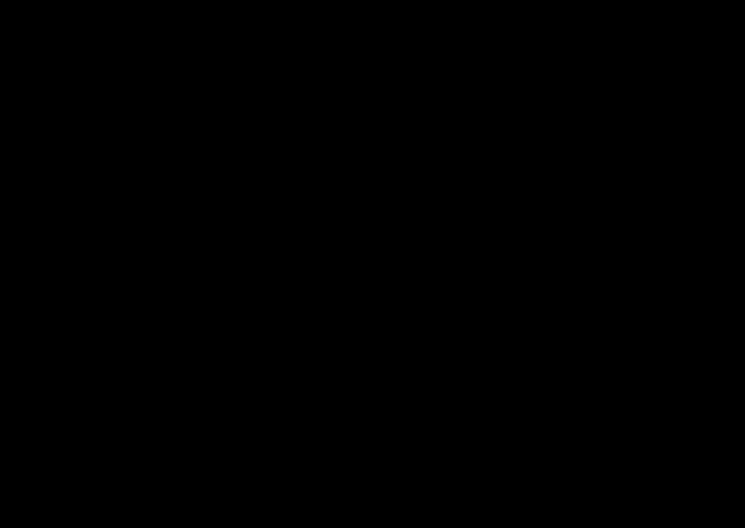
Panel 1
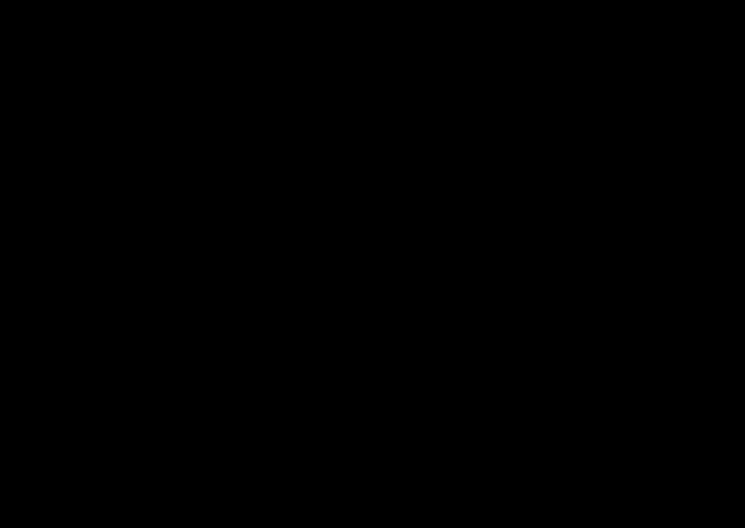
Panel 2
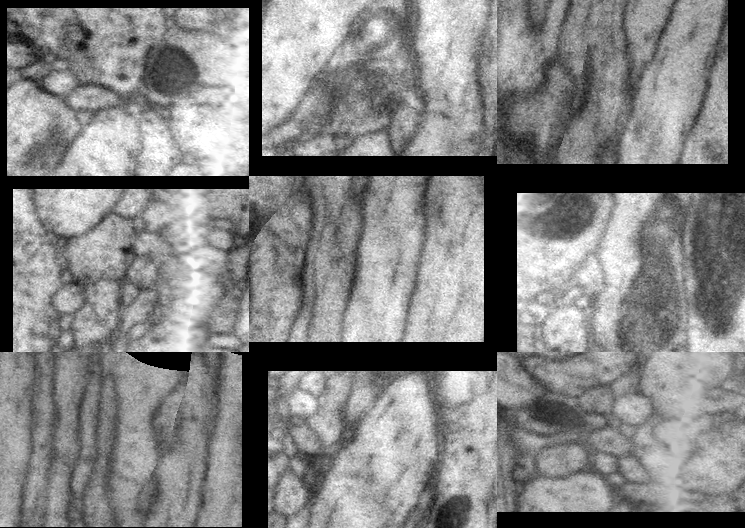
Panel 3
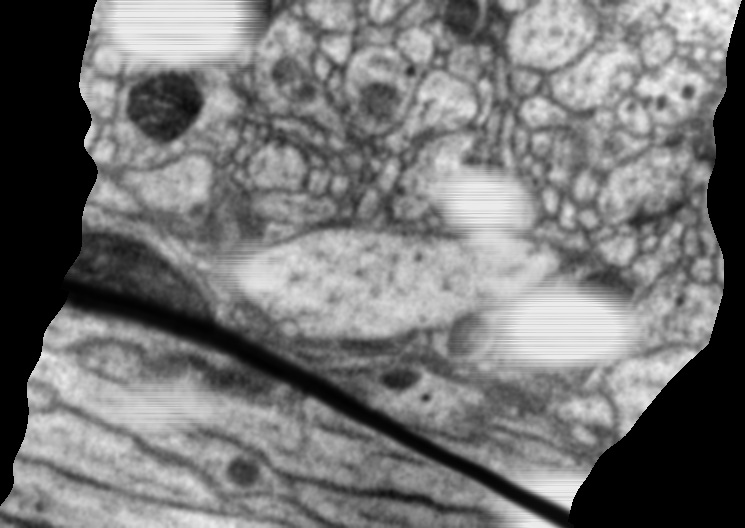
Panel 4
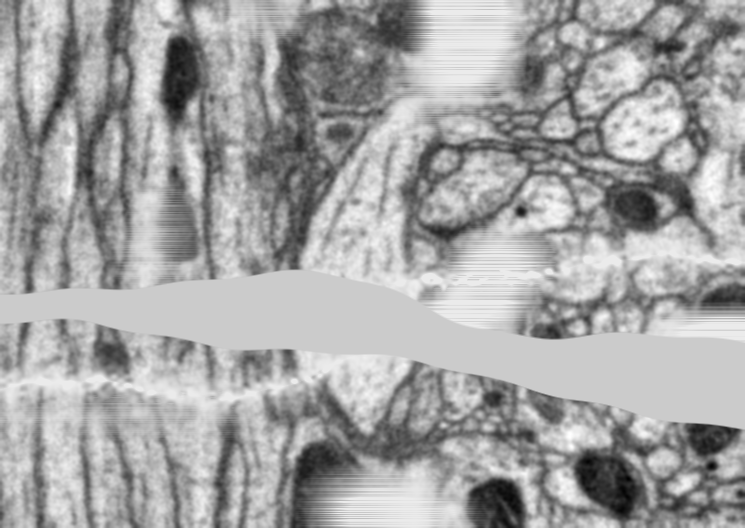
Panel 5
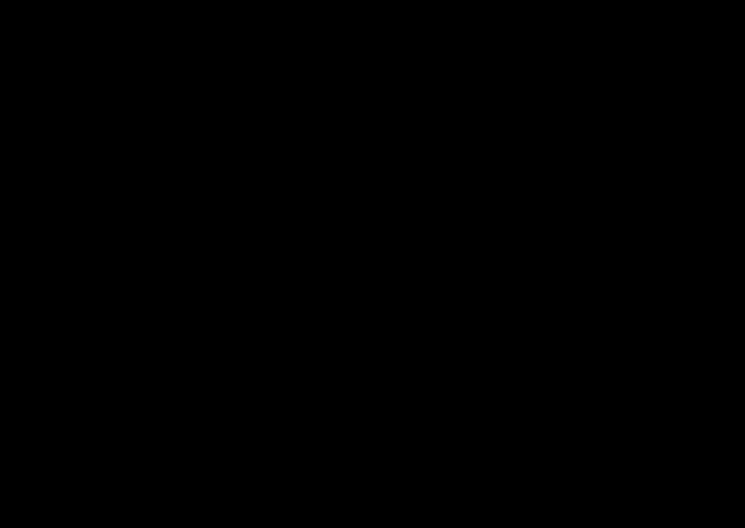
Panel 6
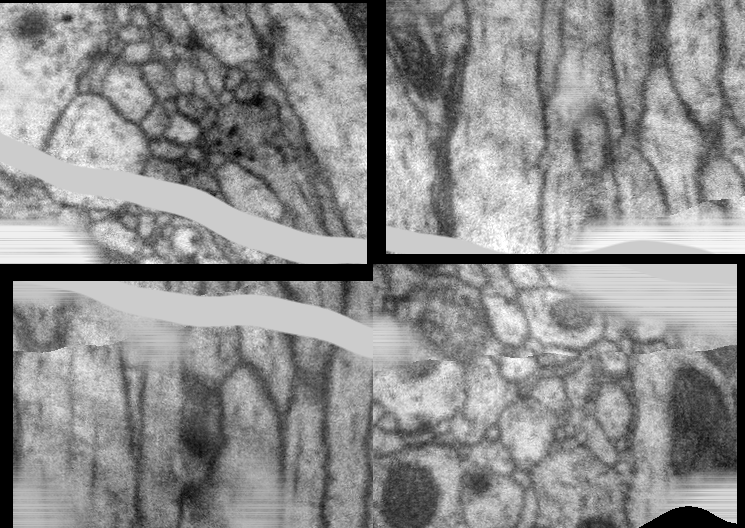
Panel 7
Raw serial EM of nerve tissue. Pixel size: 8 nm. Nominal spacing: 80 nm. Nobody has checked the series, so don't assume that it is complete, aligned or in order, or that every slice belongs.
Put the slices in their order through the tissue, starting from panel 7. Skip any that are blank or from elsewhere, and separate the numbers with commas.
7, 3, 4, 5

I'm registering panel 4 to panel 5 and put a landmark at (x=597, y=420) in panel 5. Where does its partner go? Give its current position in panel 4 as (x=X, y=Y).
(x=304, y=31)

